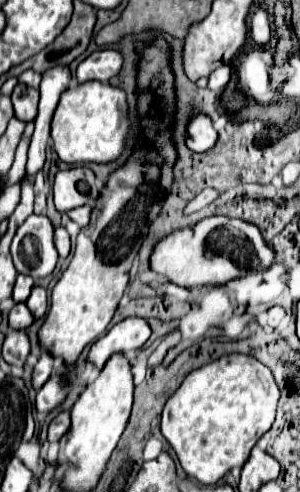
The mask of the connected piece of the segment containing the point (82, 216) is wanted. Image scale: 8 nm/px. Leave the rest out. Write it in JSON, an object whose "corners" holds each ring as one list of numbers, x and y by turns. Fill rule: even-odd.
{"corners":[[81,206,81,208,73,208,67,212,67,216,77,222,79,226,87,226,89,224,89,214,91,214,91,206]]}

